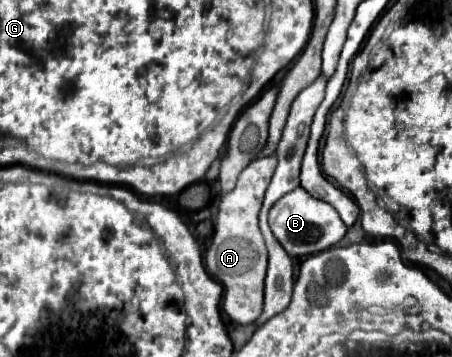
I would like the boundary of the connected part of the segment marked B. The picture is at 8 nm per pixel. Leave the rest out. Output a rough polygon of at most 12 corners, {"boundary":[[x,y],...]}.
{"boundary":[[296,188],[272,206],[272,234],[308,256],[346,234],[336,210]]}

